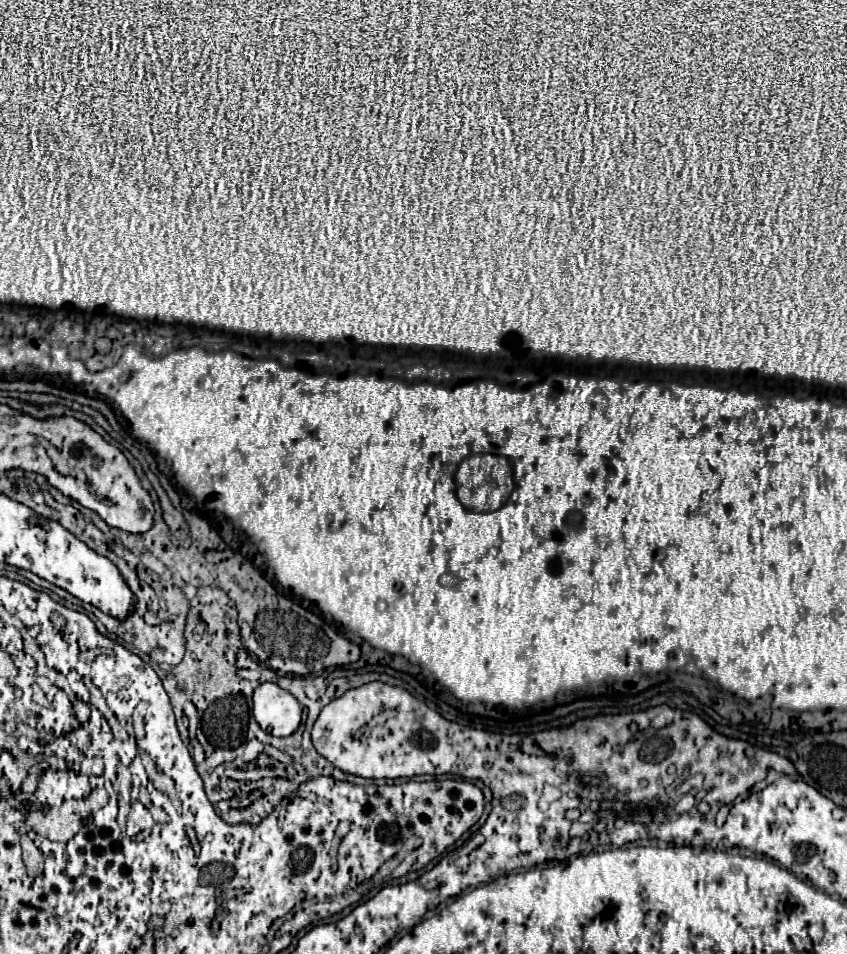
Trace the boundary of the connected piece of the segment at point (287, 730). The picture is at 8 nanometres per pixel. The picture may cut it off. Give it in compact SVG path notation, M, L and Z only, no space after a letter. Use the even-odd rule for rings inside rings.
M264 682L252 692L252 714L264 732L290 736L300 726L302 708L298 700L274 682Z

